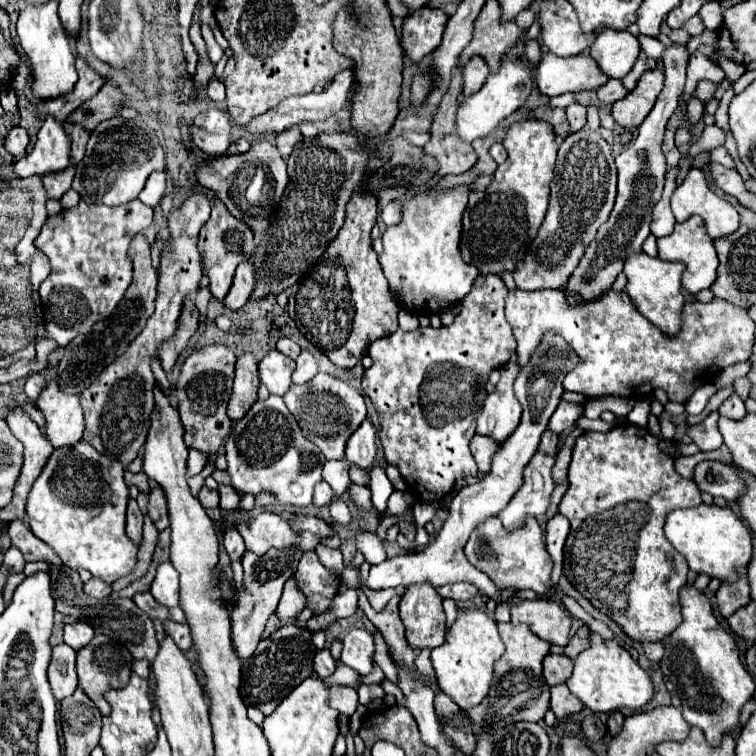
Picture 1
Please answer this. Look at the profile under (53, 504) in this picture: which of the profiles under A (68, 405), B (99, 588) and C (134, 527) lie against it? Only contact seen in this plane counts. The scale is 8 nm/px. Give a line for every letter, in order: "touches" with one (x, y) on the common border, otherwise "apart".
A: touches (68, 445)
B: touches (102, 580)
C: touches (125, 525)

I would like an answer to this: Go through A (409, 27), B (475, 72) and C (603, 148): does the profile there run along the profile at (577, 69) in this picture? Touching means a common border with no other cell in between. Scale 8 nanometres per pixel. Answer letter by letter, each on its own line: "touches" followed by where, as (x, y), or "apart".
A: apart
B: apart
C: apart

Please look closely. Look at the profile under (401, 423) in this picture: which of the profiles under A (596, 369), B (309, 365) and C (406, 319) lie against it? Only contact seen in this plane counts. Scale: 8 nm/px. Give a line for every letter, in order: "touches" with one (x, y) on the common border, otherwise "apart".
A: touches (509, 322)
B: apart
C: touches (408, 330)

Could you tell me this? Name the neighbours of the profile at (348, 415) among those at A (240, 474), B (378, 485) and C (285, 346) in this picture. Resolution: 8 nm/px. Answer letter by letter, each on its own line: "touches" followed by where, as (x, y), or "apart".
A: touches (301, 428)
B: apart
C: apart

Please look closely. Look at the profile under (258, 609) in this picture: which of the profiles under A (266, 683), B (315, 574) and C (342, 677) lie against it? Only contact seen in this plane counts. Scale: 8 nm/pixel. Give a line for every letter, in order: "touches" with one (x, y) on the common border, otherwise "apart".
A: touches (253, 651)
B: touches (297, 564)
C: apart

